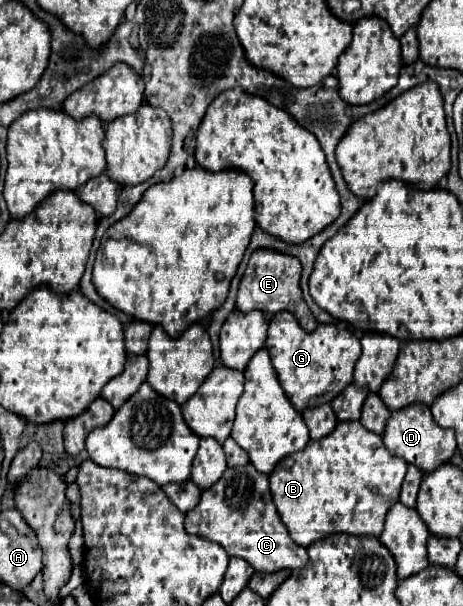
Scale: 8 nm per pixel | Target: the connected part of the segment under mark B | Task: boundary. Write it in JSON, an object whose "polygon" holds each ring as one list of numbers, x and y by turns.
{"polygon":[[347,421,339,423,331,435,317,441,309,441,309,445,303,451,297,451,295,455,283,459,269,477,271,497,285,529,289,531,291,539,301,547,309,547,317,539,335,533,379,537,385,525,387,511,399,501,405,471,407,463,391,455,387,447,383,447,379,435,367,431,359,421]]}

